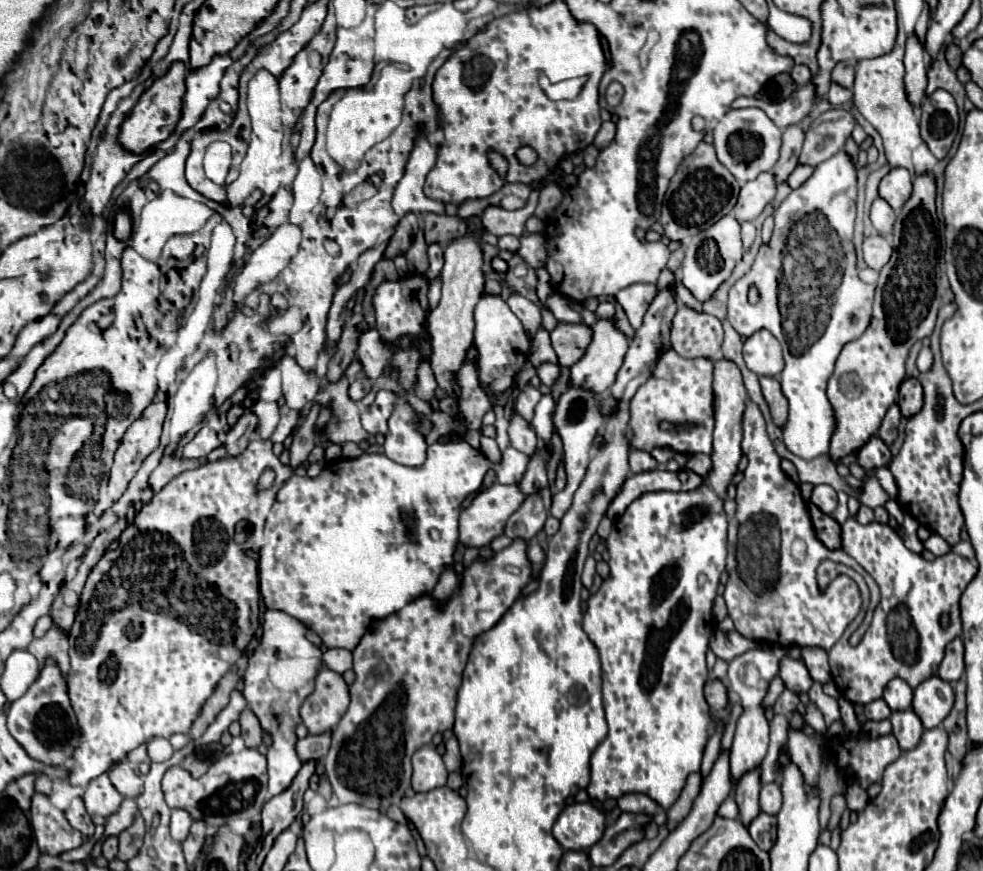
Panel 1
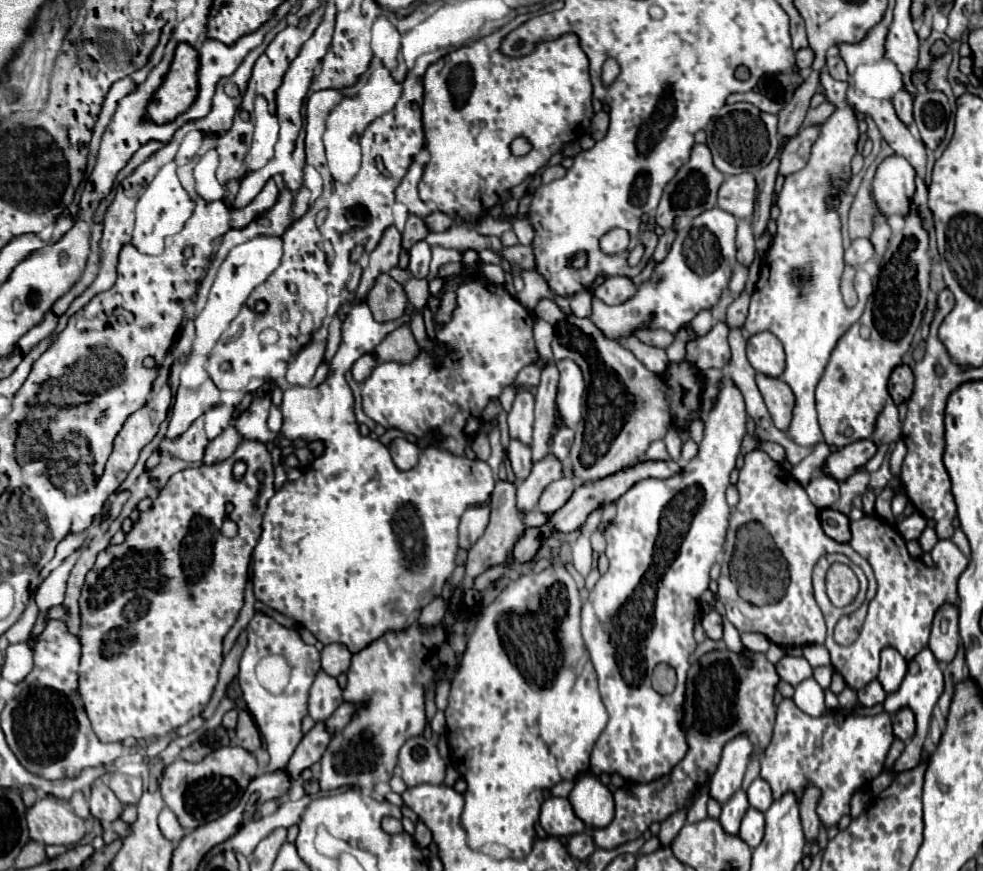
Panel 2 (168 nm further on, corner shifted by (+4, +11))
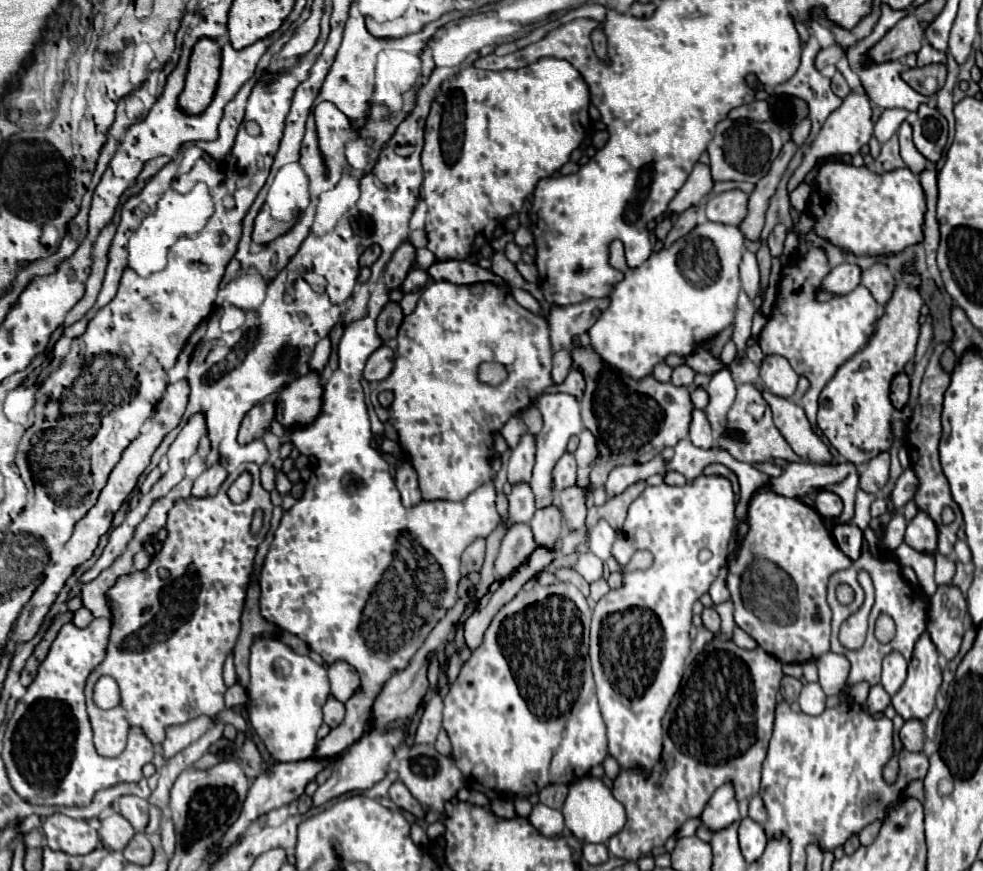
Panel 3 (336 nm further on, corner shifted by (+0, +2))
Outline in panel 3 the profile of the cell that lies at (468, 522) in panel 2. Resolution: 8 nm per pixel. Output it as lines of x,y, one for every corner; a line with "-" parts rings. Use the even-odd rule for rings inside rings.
479,538
475,540
461,556
461,574
467,576
469,572
477,572
483,566
483,558
485,558
485,540

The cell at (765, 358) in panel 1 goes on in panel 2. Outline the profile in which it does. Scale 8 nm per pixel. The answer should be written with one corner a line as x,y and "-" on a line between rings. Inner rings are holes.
769,331
755,333
747,339
747,359
755,371
769,377
779,377
785,369
785,353
781,341

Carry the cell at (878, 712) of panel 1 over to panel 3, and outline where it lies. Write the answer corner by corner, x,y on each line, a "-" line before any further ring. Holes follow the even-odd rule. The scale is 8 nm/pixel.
881,684
873,686
869,690
869,698
867,698
867,710
871,714
877,714
877,712
883,712
891,702
891,696
885,692
885,688

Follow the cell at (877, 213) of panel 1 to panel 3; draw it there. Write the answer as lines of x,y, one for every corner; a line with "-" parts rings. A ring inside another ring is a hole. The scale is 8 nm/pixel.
875,264
869,270
865,270
861,276
861,284
871,292
871,296
881,306
885,306
889,302
893,290
895,290
895,278
885,264

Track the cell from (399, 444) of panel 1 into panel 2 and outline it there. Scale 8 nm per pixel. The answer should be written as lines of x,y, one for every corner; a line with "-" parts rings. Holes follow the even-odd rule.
397,437
389,443
389,451
393,453
393,461
399,469
407,471
411,467
417,465
417,457
419,457
419,447
415,443
411,443
409,439
405,437

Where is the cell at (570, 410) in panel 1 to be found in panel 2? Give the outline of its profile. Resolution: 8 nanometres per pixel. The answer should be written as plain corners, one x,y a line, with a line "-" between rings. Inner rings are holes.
565,467
563,471
565,471
565,475
561,479
557,479
557,481
549,483
547,489
543,491
541,499
539,499
537,509
543,511
543,513
547,513
547,515
553,515
555,511
559,511
569,501
569,497
575,491
575,483
573,483
571,469

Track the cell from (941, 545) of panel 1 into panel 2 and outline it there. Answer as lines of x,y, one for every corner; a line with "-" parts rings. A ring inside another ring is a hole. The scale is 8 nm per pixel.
927,527
927,529
923,531
923,535
919,537
919,543
921,543
921,549
923,549
923,551
931,551
937,541
939,541
939,537
937,537
937,533
935,533
933,527

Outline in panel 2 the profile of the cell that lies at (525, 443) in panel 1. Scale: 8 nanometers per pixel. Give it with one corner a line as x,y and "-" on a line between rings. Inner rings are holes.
511,439
507,451
509,451
509,461
511,461
511,465
513,465
513,471
515,471
517,481
523,481
523,479
529,475
531,467
533,467
529,445
521,443
519,439

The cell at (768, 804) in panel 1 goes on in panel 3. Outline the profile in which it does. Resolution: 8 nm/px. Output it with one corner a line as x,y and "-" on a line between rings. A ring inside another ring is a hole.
753,796
749,800
749,818
759,822
759,824
765,824
767,820
767,812
765,812
765,806
763,806
763,800
759,796

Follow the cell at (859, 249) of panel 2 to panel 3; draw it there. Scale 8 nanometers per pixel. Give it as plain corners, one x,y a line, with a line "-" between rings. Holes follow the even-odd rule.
839,264
821,282
821,290
833,296
845,296
859,286
861,270
855,264

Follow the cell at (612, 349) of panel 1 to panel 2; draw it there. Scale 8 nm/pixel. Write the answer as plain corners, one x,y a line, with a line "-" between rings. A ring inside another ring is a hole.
571,359
557,361
557,369
561,373
559,379
559,391
557,391
557,407
561,411
563,423
567,427
573,427
579,423
583,413
583,393
585,393
585,381
581,367

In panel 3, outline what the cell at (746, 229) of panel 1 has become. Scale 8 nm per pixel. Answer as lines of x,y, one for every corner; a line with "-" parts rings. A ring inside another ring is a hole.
745,252
743,254
743,262
741,262
741,284
743,290
749,298
755,298
757,290
759,290
759,266
755,260
755,254

